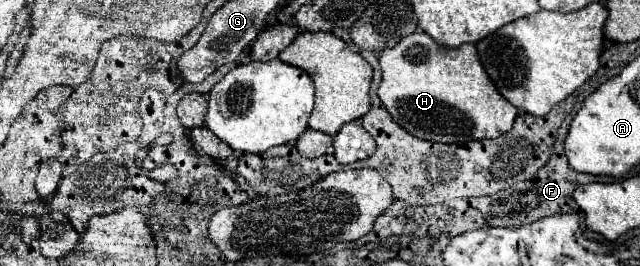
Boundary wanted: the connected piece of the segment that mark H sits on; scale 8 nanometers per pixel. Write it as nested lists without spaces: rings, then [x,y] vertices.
[[[412,33],[400,39],[394,47],[386,47],[378,53],[382,81],[378,87],[378,97],[382,105],[388,109],[392,119],[406,129],[410,135],[426,141],[436,143],[468,143],[474,139],[490,139],[500,137],[510,131],[518,111],[512,103],[508,103],[498,89],[488,79],[486,71],[482,69],[476,47],[474,45],[460,45],[456,49],[448,49],[438,45],[426,33]]]

